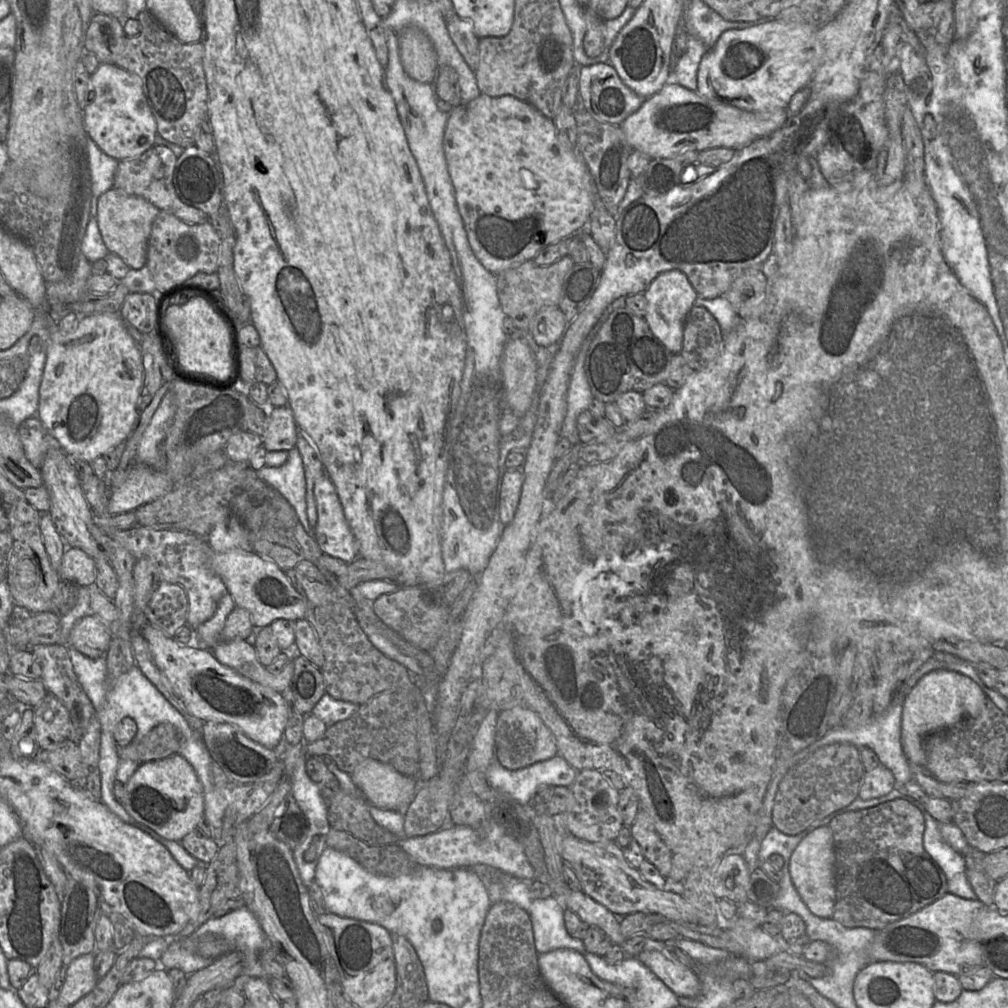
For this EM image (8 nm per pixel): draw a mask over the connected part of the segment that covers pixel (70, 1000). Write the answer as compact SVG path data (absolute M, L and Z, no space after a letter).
M94 951L81 955L67 966L66 978L57 997L61 1003L70 1007L97 985L100 978L94 969L95 954Z

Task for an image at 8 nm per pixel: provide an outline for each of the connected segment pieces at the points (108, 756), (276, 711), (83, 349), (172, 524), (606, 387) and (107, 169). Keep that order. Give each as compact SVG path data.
M68 646L68 653L83 690L93 703L96 713L101 722L100 736L100 756L98 769L101 779L101 797L106 807L117 815L125 823L145 832L154 840L161 843L171 853L173 858L188 872L190 872L198 861L191 856L183 847L181 842L167 840L158 835L148 826L137 822L116 800L114 796L114 784L117 781L124 785L128 782L140 764L132 760L120 760L118 754L118 745L114 738L114 731L117 724L125 717L132 718L137 725L137 733L133 742L140 742L157 725L161 723L170 723L175 726L182 736L182 745L178 754L184 757L194 768L199 780L203 785L204 793L204 816L209 821L213 829L213 839L218 844L218 848L223 846L223 819L225 815L225 801L217 791L212 781L211 758L205 747L200 733L194 731L186 721L185 717L163 696L163 694L148 680L139 667L135 664L128 672L120 676L113 686L107 681L107 661L106 654L92 659L75 648Z
M147 622L139 630L149 645L156 666L191 715L203 721L237 726L249 738L269 749L275 748L284 738L290 705L283 693L254 682L224 666L209 650L196 645L178 644Z
M119 313L80 317L77 328L64 333L50 316L50 340L36 417L72 460L92 463L111 448L125 444L134 431L139 420L138 402L144 383L144 367L139 343L129 333Z
M228 462L225 466L212 471L199 479L188 479L176 485L175 489L135 511L139 526L162 530L173 530L191 533L206 539L216 523L224 522L229 514L234 516L246 529L252 551L263 558L274 562L281 570L287 571L296 567L301 561L309 561L318 567L318 561L324 554L314 536L308 535L301 524L294 508L275 488L257 476L248 463Z
M626 308L613 311L592 339L584 363L587 383L595 399L604 404L615 403L620 395L634 391L643 393L656 384L664 383L673 369L687 365L679 353L669 351L652 333L644 317L631 313Z
M90 138L87 139L87 156L92 184L91 217L96 217L97 200L113 188L119 161L105 154Z

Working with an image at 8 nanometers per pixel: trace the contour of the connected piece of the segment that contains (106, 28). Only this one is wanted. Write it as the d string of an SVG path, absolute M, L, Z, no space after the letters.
M94 14L87 30L85 50L93 53L100 63L111 63L114 46L124 37L123 18Z

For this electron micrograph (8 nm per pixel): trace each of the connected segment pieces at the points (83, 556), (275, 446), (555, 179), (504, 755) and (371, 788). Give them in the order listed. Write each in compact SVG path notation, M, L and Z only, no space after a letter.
M67 547L58 573L62 582L90 587L95 584L96 563L83 550Z
M268 407L262 446L269 451L290 451L296 446L298 426L290 407Z
M481 93L480 96L469 103L461 103L448 113L443 148L469 246L478 261L489 272L498 275L504 270L520 265L525 261L533 260L539 251L547 245L571 236L577 236L584 230L587 231L587 223L595 200L595 186L592 177L573 147L563 145L560 142L554 121L542 115L532 105L510 95L490 97Z
M517 706L498 713L495 732L495 758L508 770L517 770L558 754L552 732L540 716L527 706Z
M375 759L361 762L351 774L367 801L383 810L405 812L420 782Z

